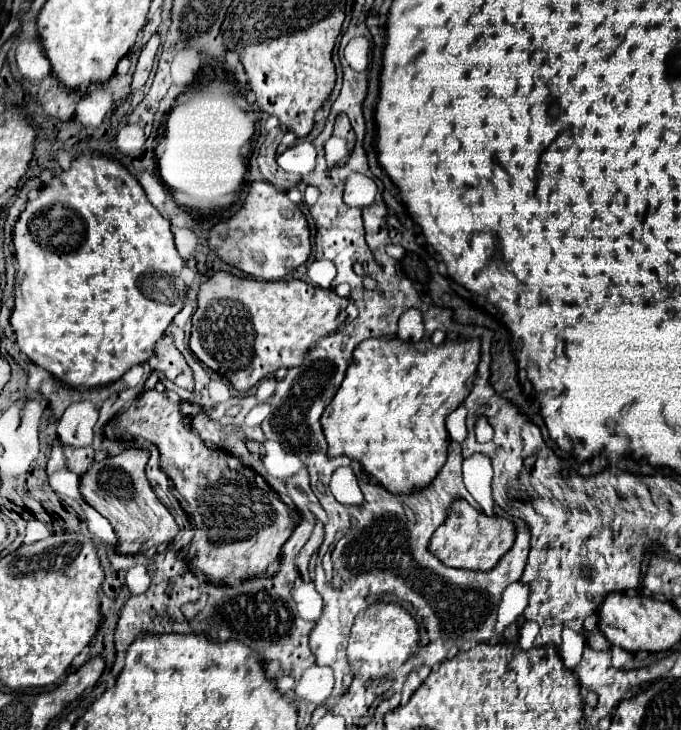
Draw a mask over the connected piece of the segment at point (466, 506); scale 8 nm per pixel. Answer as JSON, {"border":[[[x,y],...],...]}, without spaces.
{"border":[[[458,497],[450,505],[446,521],[432,535],[430,551],[438,559],[442,559],[444,565],[472,569],[472,571],[488,571],[514,545],[514,539],[516,539],[516,527],[512,521],[496,515],[488,517],[482,511],[474,509],[466,499]]]}

